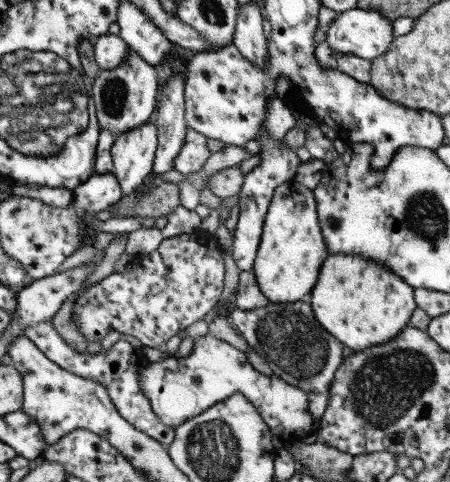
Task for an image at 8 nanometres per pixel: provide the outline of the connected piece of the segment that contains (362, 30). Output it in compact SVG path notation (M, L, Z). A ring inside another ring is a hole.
M356 7L337 13L327 30L326 38L326 41L330 43L330 48L338 54L359 56L371 61L384 54L395 39L393 21L383 17L378 10L362 10Z

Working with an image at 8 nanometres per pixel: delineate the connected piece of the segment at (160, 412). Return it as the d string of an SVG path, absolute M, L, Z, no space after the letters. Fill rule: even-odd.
M209 333L194 340L194 349L188 356L169 356L140 369L139 386L160 422L174 428L202 414L215 403L240 393L260 413L270 432L286 442L302 440L318 430L318 424L309 411L308 395L303 390L274 374L270 377L256 371L244 352Z

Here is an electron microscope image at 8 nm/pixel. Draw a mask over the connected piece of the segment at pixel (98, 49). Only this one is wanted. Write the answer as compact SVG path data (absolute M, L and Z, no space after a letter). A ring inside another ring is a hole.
M111 33L100 35L92 43L96 62L102 71L119 67L130 50L120 35Z

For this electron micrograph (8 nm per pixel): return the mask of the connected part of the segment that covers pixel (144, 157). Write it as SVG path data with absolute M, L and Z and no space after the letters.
M154 121L116 135L111 148L112 173L116 175L124 195L134 193L151 174L157 146L157 128Z

